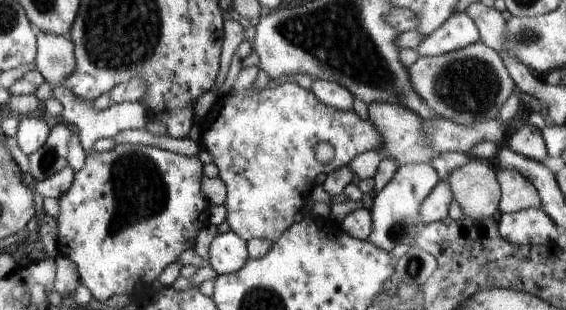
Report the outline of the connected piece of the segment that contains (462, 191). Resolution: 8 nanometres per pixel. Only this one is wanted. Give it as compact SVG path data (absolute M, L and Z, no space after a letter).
M470 157L470 162L453 171L447 180L465 216L483 220L499 210L501 189L497 173L484 161Z

